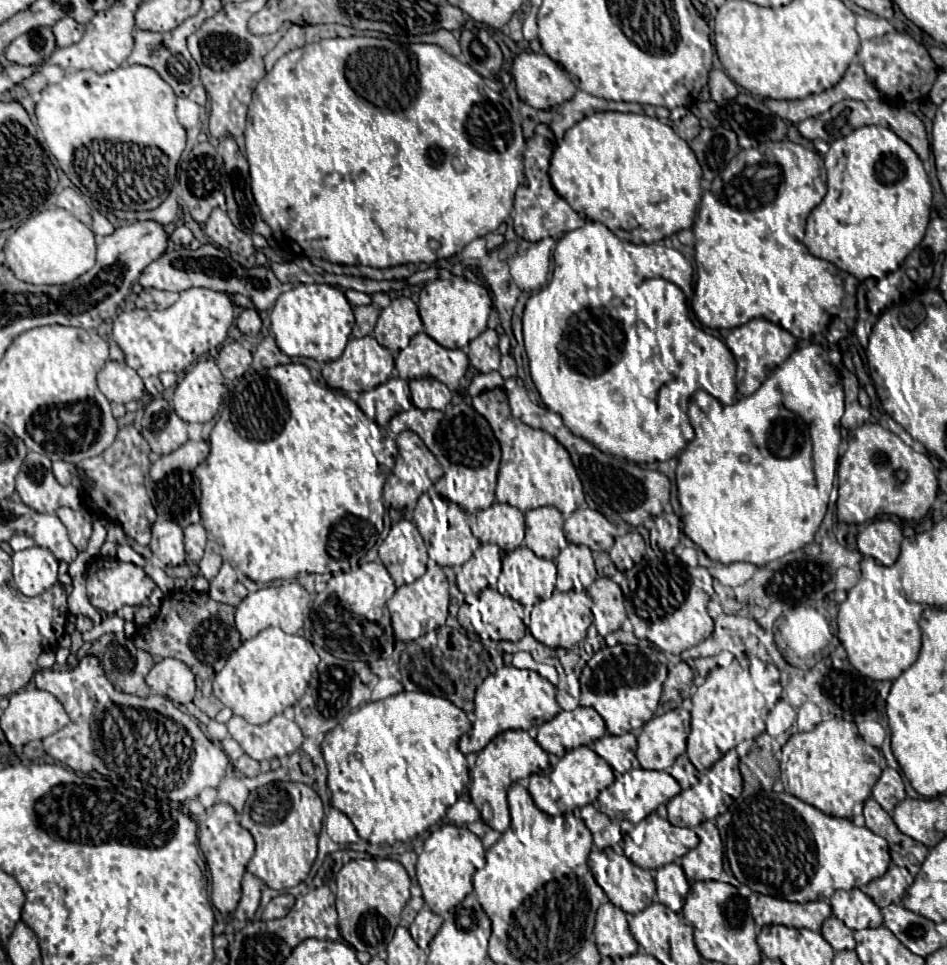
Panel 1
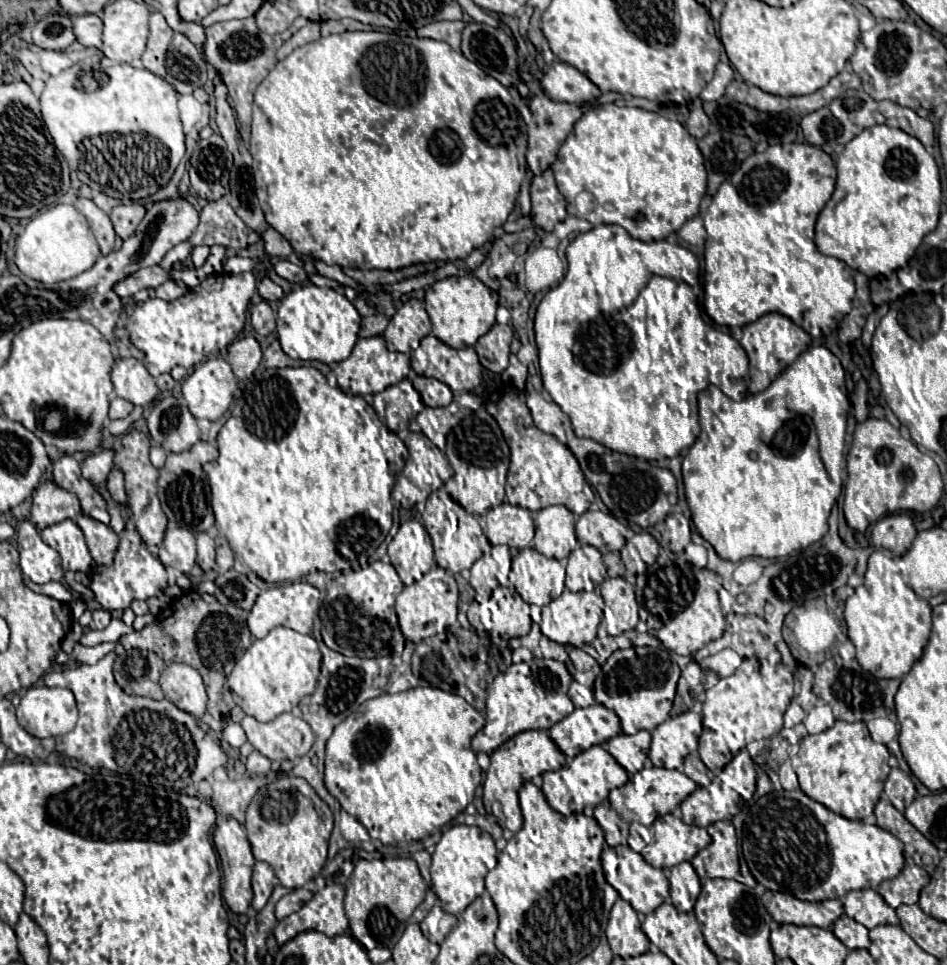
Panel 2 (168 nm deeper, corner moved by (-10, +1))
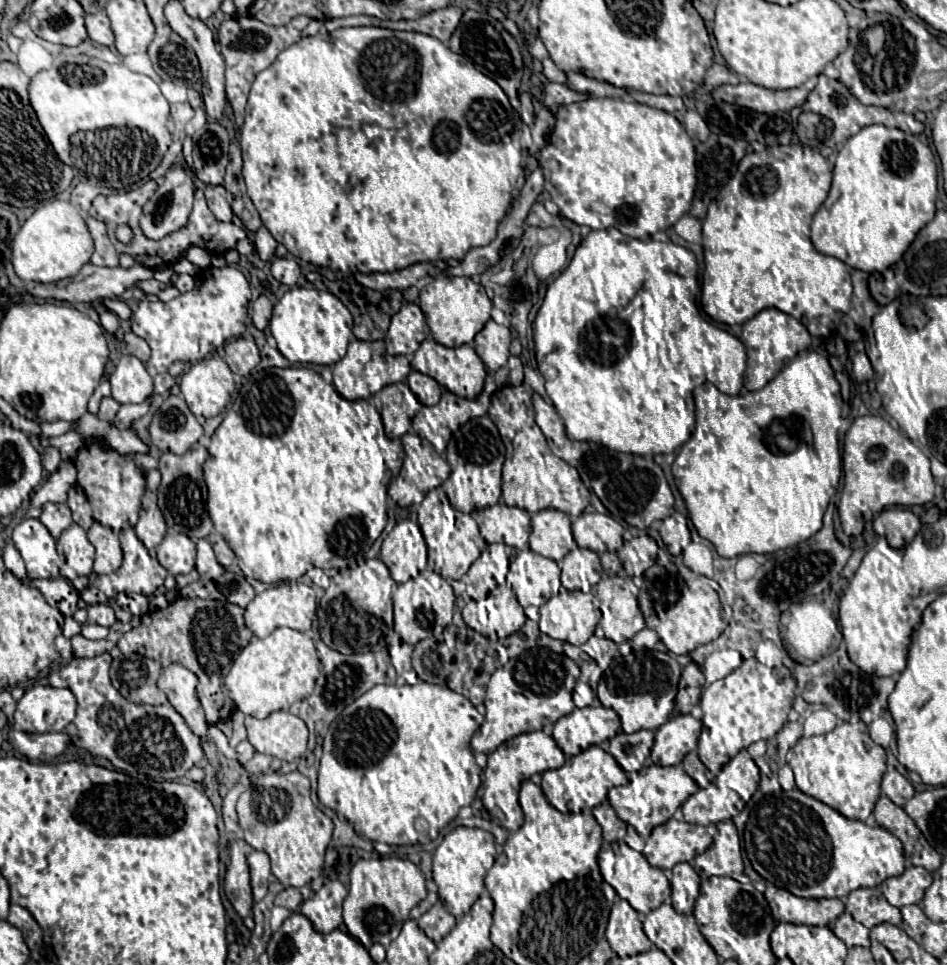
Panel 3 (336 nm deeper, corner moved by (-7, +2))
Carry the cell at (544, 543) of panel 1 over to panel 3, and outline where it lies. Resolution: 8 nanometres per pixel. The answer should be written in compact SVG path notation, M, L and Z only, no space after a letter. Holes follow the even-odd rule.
M540 510L532 514L532 532L530 532L530 548L546 558L562 560L576 546L568 514L560 510Z

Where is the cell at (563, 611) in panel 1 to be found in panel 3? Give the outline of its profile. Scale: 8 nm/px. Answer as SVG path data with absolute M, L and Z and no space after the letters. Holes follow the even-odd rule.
M562 588L558 596L550 598L540 608L540 632L574 646L584 644L594 634L600 616L594 594Z

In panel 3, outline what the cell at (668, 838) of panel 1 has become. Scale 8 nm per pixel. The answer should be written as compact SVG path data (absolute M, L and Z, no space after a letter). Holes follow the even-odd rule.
M670 818L652 830L642 854L650 866L664 870L676 866L678 862L692 862L712 841L704 826Z

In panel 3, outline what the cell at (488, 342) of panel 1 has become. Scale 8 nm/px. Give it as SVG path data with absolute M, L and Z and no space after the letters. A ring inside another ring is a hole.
M490 320L482 328L482 332L476 334L474 350L490 372L496 372L498 368L502 368L506 364L506 360L510 356L510 352L508 352L510 340L512 340L512 336L510 336L508 326L500 326L494 320Z

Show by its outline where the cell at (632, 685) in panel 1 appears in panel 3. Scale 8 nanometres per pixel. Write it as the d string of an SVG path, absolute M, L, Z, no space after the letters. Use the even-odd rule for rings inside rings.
M642 650L624 658L618 656L604 670L598 684L598 700L602 706L612 708L622 722L622 730L626 734L638 732L642 728L656 730L662 726L674 708L676 688L680 680L680 664L666 652L658 650Z

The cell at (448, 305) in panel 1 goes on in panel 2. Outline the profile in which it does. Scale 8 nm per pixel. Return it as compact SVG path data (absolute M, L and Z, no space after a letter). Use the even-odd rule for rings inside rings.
M447 277L433 283L425 293L425 309L433 323L433 335L447 343L453 349L471 347L477 343L489 327L495 325L495 309L497 309L497 293L483 285L477 277Z

